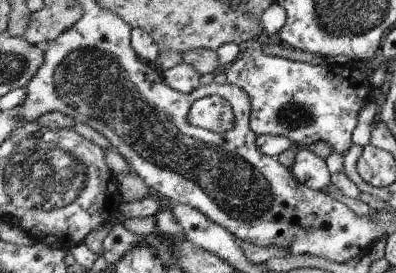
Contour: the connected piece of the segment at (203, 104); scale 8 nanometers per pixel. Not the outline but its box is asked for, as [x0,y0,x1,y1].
[188,95,235,135]

